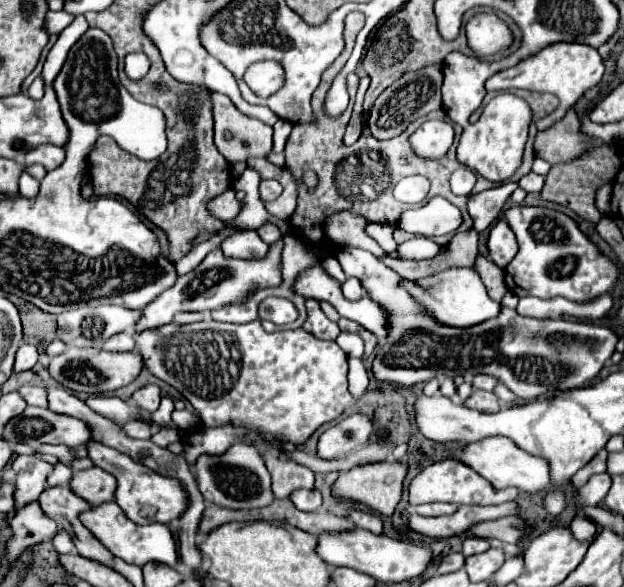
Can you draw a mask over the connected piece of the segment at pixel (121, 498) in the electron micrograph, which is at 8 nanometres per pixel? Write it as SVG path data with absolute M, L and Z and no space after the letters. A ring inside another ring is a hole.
M87 441L85 443L89 457L93 459L93 463L105 471L109 471L111 475L117 477L117 491L115 491L115 501L117 505L125 511L125 515L135 521L137 525L149 525L149 523L171 523L175 519L181 517L181 513L189 507L189 495L183 487L181 481L177 479L169 479L163 477L159 473L155 473L153 469L135 463L131 457L127 457L121 451L115 451L111 447L105 447L97 441Z

